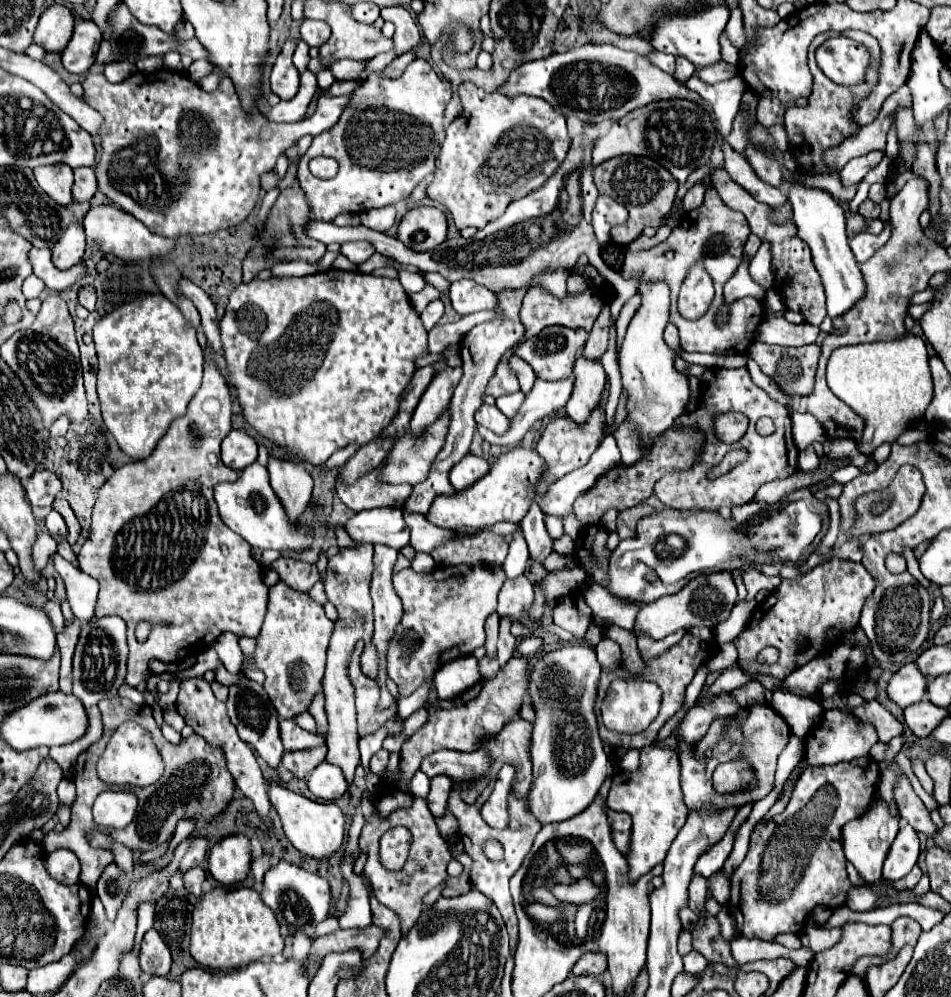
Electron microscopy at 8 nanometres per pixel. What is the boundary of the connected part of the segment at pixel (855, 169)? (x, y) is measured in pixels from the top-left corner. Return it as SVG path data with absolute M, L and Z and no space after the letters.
M869 151L867 155L855 157L839 173L841 179L843 179L843 183L845 185L857 185L867 175L867 171L873 169L883 157L885 157L885 151Z

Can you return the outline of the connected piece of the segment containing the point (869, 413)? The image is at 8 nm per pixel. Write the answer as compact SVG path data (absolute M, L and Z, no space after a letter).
M907 333L903 339L895 341L839 347L829 357L827 385L841 401L863 417L865 428L857 451L869 455L881 443L893 443L913 421L921 419L933 397L925 341Z

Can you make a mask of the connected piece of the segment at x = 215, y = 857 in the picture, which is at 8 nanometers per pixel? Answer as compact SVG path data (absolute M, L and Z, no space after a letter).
M231 835L209 851L209 873L221 885L245 881L251 867L251 845L245 835Z

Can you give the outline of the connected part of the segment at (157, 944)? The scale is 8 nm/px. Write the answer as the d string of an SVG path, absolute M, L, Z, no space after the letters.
M149 929L143 937L139 961L141 961L141 969L149 975L167 975L169 973L171 953L155 929Z

